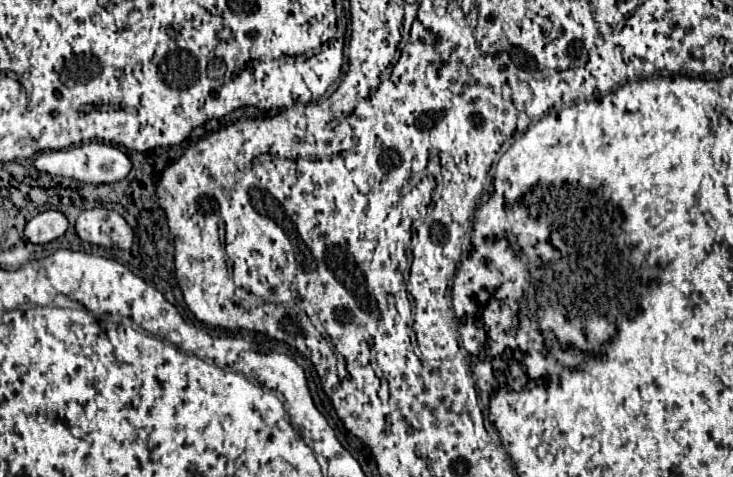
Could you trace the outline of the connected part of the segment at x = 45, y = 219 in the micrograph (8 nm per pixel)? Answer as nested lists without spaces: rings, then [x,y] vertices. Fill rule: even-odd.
[[[45,211],[27,221],[25,225],[25,237],[31,243],[51,243],[59,239],[67,231],[67,219],[59,211]]]

